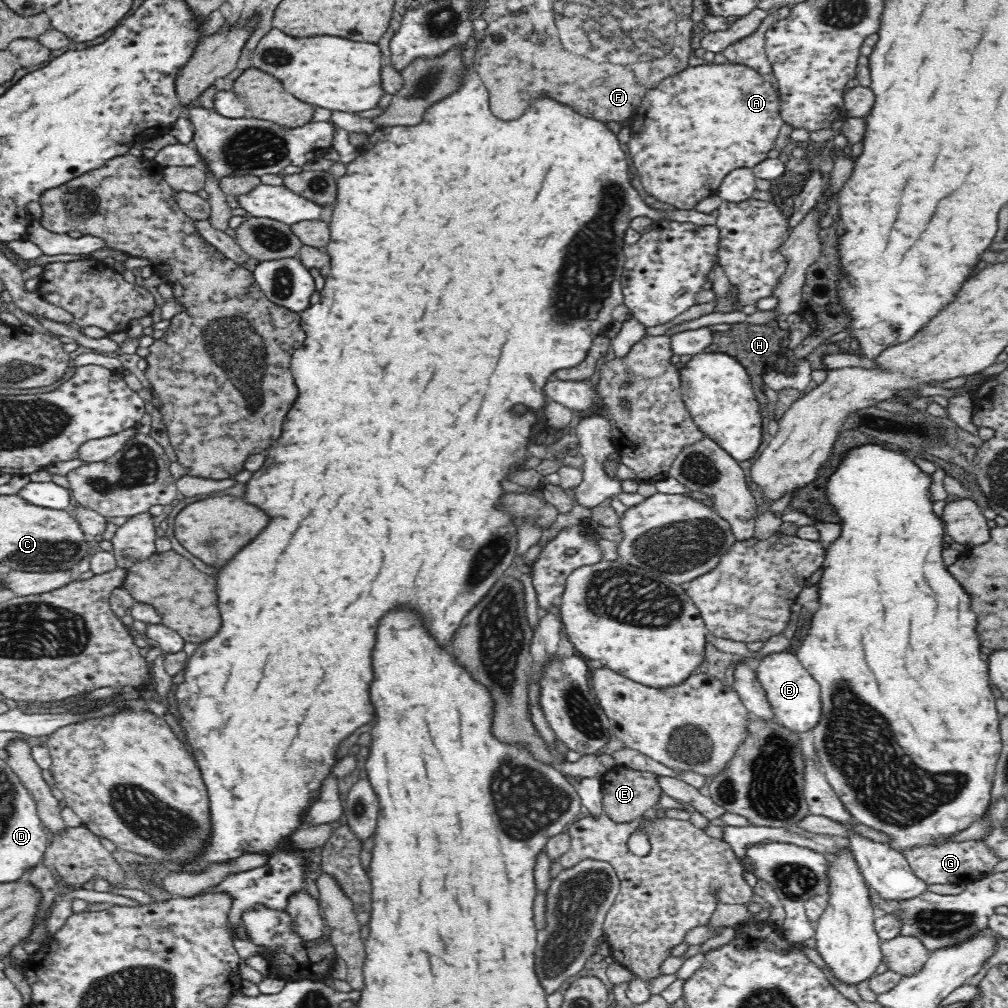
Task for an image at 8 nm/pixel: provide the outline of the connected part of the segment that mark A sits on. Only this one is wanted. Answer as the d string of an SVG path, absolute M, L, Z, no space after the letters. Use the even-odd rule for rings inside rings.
M730 62L724 64L708 63L706 65L688 67L683 72L662 80L662 83L657 88L650 90L646 94L640 107L629 117L629 120L632 138L628 142L628 148L630 148L633 166L636 168L638 176L640 176L640 182L645 192L649 192L650 195L654 196L656 201L672 205L677 210L693 210L701 200L716 194L720 184L724 182L724 178L732 170L736 170L736 168L752 168L759 162L766 160L768 152L775 149L776 139L778 134L780 134L782 124L784 124L780 115L778 94L774 91L772 84L749 66Z

